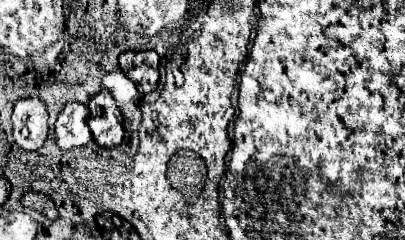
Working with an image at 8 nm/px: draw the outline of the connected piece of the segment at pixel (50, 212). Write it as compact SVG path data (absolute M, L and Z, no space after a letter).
M28 192L28 194L22 196L22 204L24 204L26 208L32 208L32 210L44 214L44 216L50 218L50 220L56 220L56 218L58 218L58 210L56 210L54 202L52 202L48 196L44 196L44 194Z

